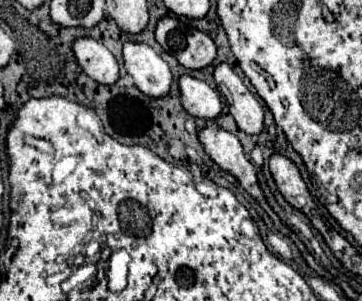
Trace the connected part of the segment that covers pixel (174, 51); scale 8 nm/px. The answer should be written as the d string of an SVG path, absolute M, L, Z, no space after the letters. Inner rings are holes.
M161 18L155 28L155 38L167 54L189 70L207 68L217 56L217 48L207 34L183 24L177 18Z

